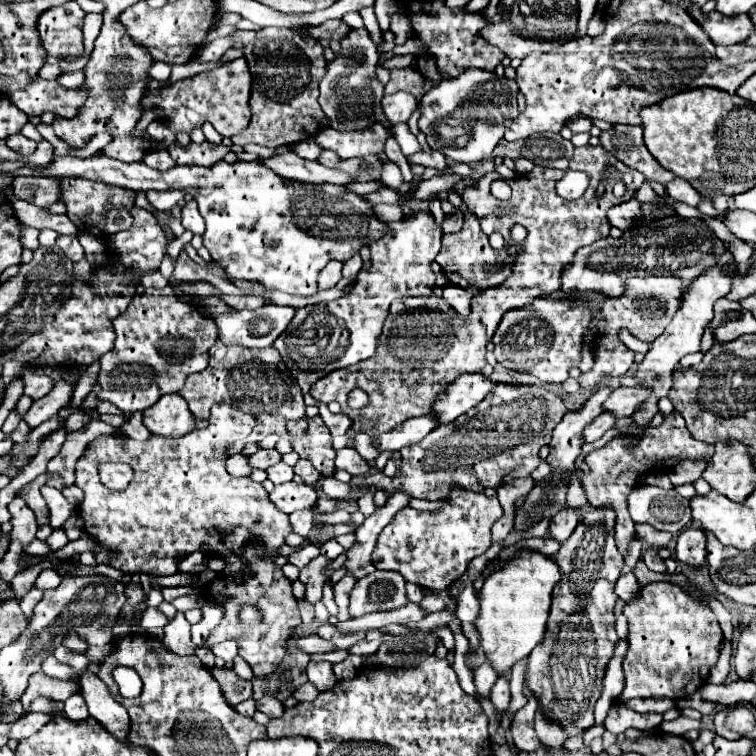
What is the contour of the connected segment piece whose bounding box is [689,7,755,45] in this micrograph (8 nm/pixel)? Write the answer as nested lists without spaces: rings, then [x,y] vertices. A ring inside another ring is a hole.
[[[691,7],[689,13],[699,21],[699,25],[707,31],[715,45],[737,45],[743,43],[751,33],[755,33],[755,23],[749,15],[735,15],[725,17],[717,11],[703,15],[699,7]]]

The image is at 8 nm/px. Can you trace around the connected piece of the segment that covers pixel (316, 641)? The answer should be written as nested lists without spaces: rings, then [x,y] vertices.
[[[317,633],[307,635],[307,637],[299,637],[297,647],[307,653],[333,653],[333,651],[337,651],[337,647],[331,641],[321,639]]]

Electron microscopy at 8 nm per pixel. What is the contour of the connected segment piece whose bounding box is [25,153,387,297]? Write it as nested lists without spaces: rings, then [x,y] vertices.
[[[95,153],[87,159],[65,155],[49,161],[45,167],[33,167],[33,165],[25,165],[25,167],[39,173],[47,173],[49,177],[55,177],[55,179],[85,177],[85,179],[103,181],[109,185],[119,185],[119,187],[127,187],[131,191],[143,191],[143,193],[179,189],[191,195],[199,203],[199,211],[207,223],[207,229],[203,233],[203,245],[211,253],[213,261],[219,263],[229,277],[257,281],[265,289],[277,289],[277,291],[285,291],[301,297],[311,297],[317,293],[317,277],[331,259],[347,261],[363,245],[371,245],[373,241],[383,237],[383,233],[387,233],[387,223],[383,223],[373,213],[373,205],[363,195],[357,195],[343,185],[329,185],[329,183],[311,185],[295,179],[285,179],[277,175],[273,169],[269,169],[267,165],[257,161],[249,161],[249,163],[219,161],[207,169],[177,165],[169,171],[155,171],[145,163],[123,163],[107,155]]]

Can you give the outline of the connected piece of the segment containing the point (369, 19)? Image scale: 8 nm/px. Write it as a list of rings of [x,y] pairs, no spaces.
[[[363,7],[363,9],[359,9],[359,15],[363,17],[363,21],[365,21],[365,29],[371,33],[373,41],[379,43],[379,39],[381,39],[381,29],[379,29],[379,25],[377,25],[373,7]]]

